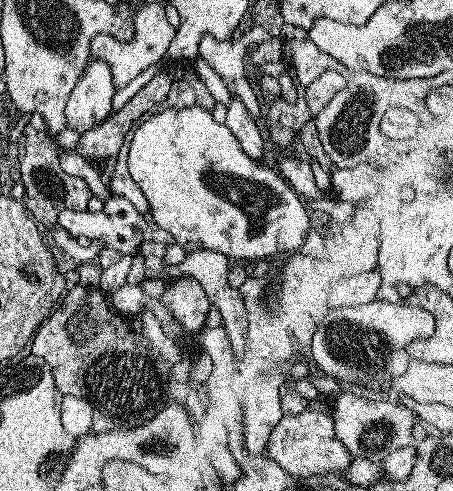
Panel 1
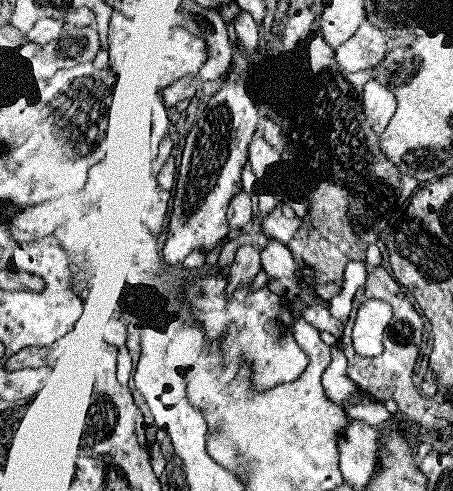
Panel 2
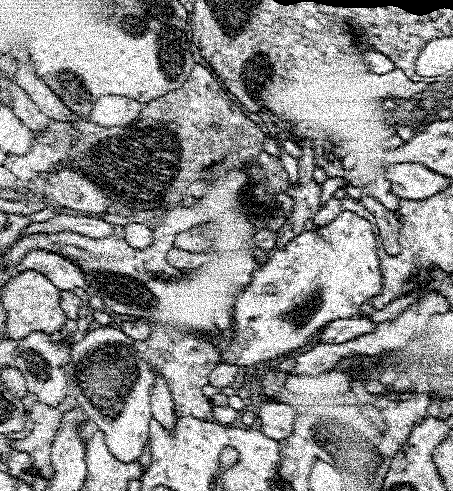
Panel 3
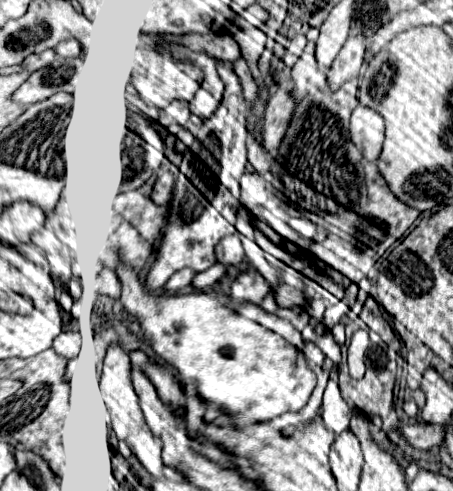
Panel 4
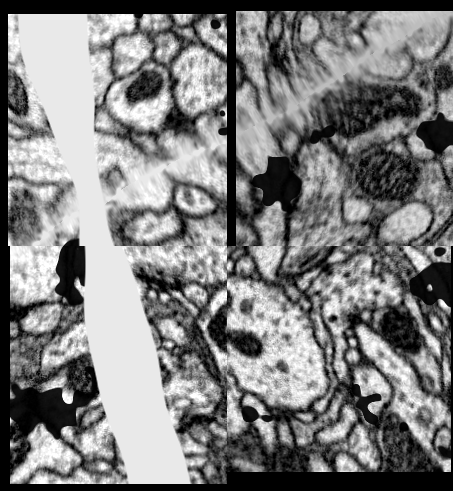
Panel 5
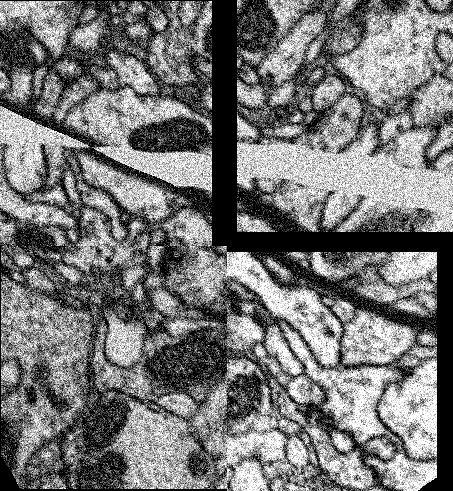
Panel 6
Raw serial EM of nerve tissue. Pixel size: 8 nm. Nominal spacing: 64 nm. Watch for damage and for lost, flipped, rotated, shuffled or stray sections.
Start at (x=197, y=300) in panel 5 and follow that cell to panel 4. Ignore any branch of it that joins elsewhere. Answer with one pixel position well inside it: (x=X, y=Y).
(x=104, y=284)

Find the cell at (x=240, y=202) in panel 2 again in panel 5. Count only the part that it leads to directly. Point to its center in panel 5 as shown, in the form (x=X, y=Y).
(x=245, y=266)

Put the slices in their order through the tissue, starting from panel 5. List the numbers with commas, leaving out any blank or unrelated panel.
5, 6, 1, 3, 4, 2

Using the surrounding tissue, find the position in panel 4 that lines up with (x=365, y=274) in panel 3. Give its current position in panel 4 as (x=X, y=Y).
(x=257, y=411)

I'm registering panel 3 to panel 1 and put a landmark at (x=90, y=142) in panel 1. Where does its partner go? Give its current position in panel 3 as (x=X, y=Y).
(x=368, y=177)

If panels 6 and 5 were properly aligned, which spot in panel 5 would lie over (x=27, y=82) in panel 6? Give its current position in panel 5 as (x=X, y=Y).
(x=326, y=451)

